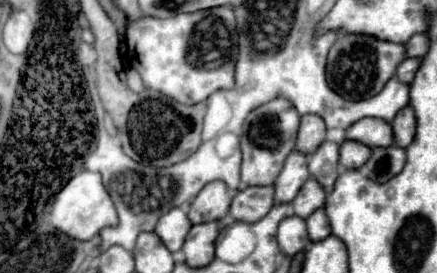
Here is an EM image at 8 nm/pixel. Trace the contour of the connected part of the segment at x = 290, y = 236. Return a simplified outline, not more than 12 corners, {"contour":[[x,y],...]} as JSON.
{"contour":[[286,217],[278,225],[278,247],[296,255],[308,243],[306,221]]}

